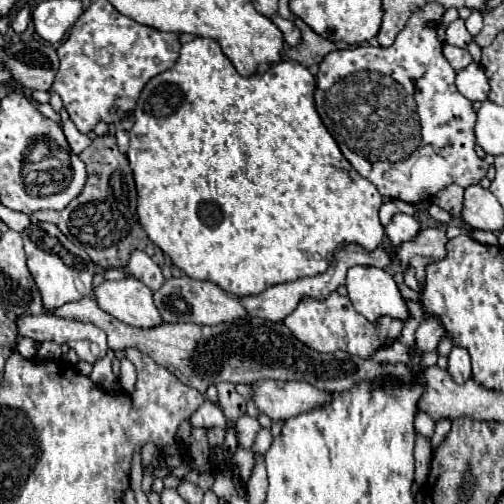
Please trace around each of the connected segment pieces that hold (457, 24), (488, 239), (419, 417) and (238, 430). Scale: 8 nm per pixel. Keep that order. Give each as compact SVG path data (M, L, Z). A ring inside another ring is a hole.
M455 19L455 21L445 29L445 41L451 43L451 45L467 47L467 43L469 43L471 39L473 39L473 37L469 35L463 19Z
M469 229L472 237L480 243L486 245L498 245L498 238L495 233L491 231L483 231L477 229Z
M417 413L415 415L415 431L423 437L431 437L433 427L431 427L431 417L427 413Z
M247 413L241 415L241 417L233 423L233 431L235 431L237 441L241 443L243 449L251 449L255 437L257 437L257 433L259 433L259 429L261 429L261 425L259 425L257 417L249 417Z

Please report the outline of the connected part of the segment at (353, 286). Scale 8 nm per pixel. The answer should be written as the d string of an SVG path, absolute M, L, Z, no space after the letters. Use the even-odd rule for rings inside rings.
M355 265L347 271L347 291L353 307L369 321L381 315L405 319L409 315L395 279L379 267Z

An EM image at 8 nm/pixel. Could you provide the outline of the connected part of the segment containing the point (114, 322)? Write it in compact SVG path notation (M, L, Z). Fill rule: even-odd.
M93 297L79 299L77 303L65 303L65 305L57 307L51 313L55 313L57 317L63 317L63 319L95 323L97 327L101 327L107 333L111 349L117 351L117 349L135 347L135 349L143 351L145 355L153 357L155 363L165 365L173 375L177 375L181 379L181 383L197 389L199 393L205 393L209 385L217 385L221 381L229 381L229 383L255 383L255 381L261 381L261 379L305 381L305 383L315 385L317 389L331 391L331 393L341 393L341 391L349 391L349 387L353 387L353 385L357 385L365 379L379 379L381 375L385 375L385 371L389 371L389 375L397 375L397 379L401 379L401 383L409 383L409 379L413 379L413 375L409 375L409 367L405 363L395 363L395 365L393 363L375 363L371 359L361 359L361 357L349 355L345 351L317 353L317 351L309 349L307 345L303 345L299 339L295 339L293 333L283 323L273 323L273 321L259 319L259 317L249 317L249 315L237 319L235 323L219 323L219 325L211 325L211 327L197 325L197 323L161 323L157 327L141 329L141 327L129 327L127 323L121 323L113 315L101 311Z

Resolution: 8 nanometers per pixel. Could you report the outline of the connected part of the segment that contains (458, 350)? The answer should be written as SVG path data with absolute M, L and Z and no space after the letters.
M453 347L453 351L449 353L447 371L455 383L465 383L471 379L471 359L463 347Z

